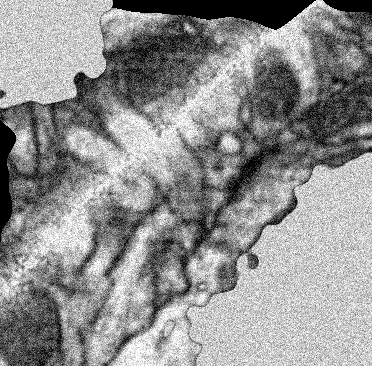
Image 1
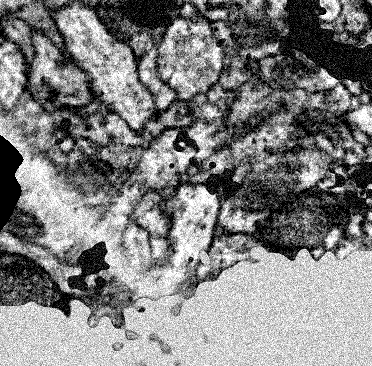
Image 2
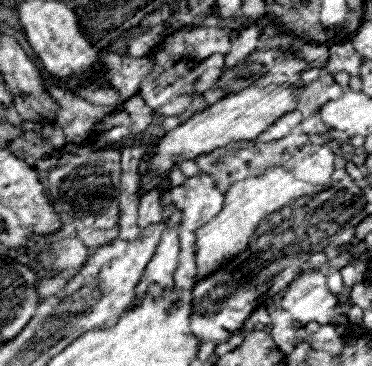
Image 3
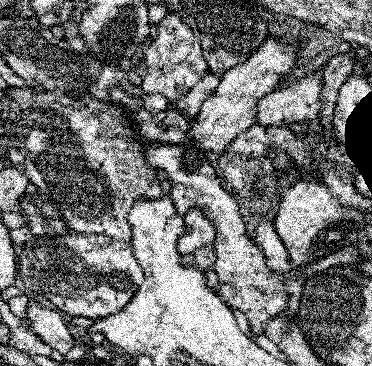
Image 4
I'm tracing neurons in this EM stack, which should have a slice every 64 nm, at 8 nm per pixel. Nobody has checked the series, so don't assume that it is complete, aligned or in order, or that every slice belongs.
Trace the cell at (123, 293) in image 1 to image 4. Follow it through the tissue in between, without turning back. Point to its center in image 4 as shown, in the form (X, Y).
(245, 283)

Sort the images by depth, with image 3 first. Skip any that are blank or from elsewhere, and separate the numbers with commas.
3, 2, 4, 1

